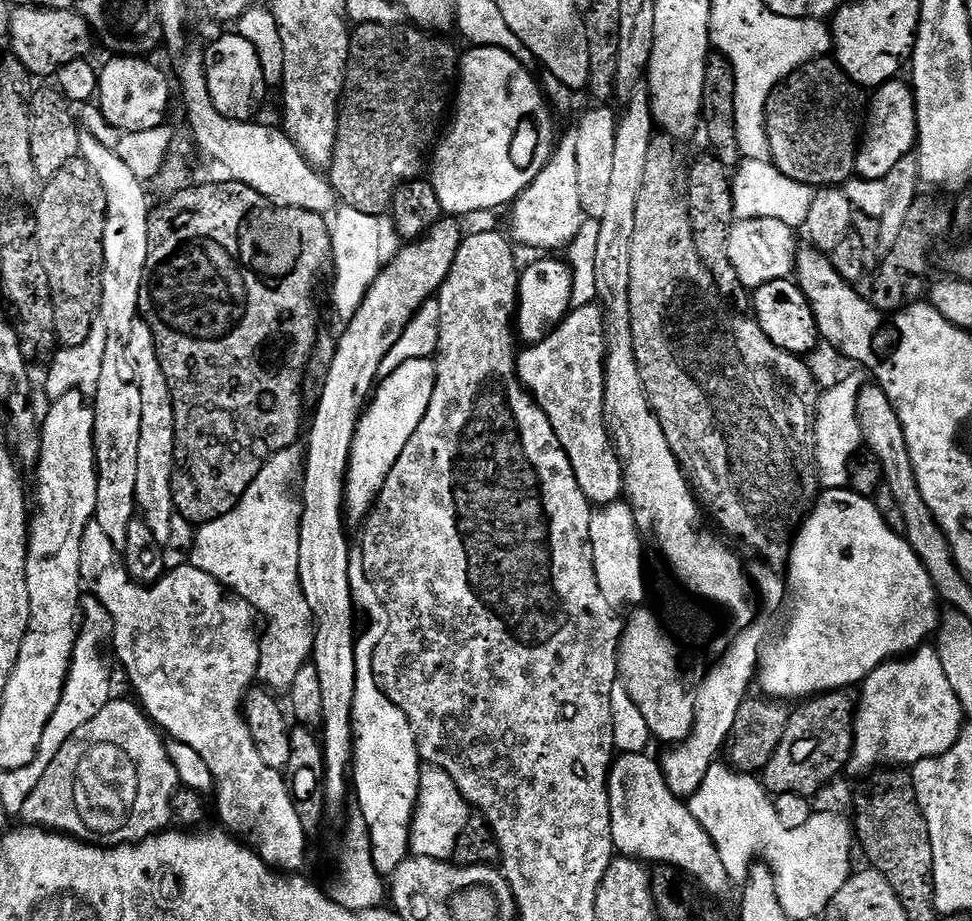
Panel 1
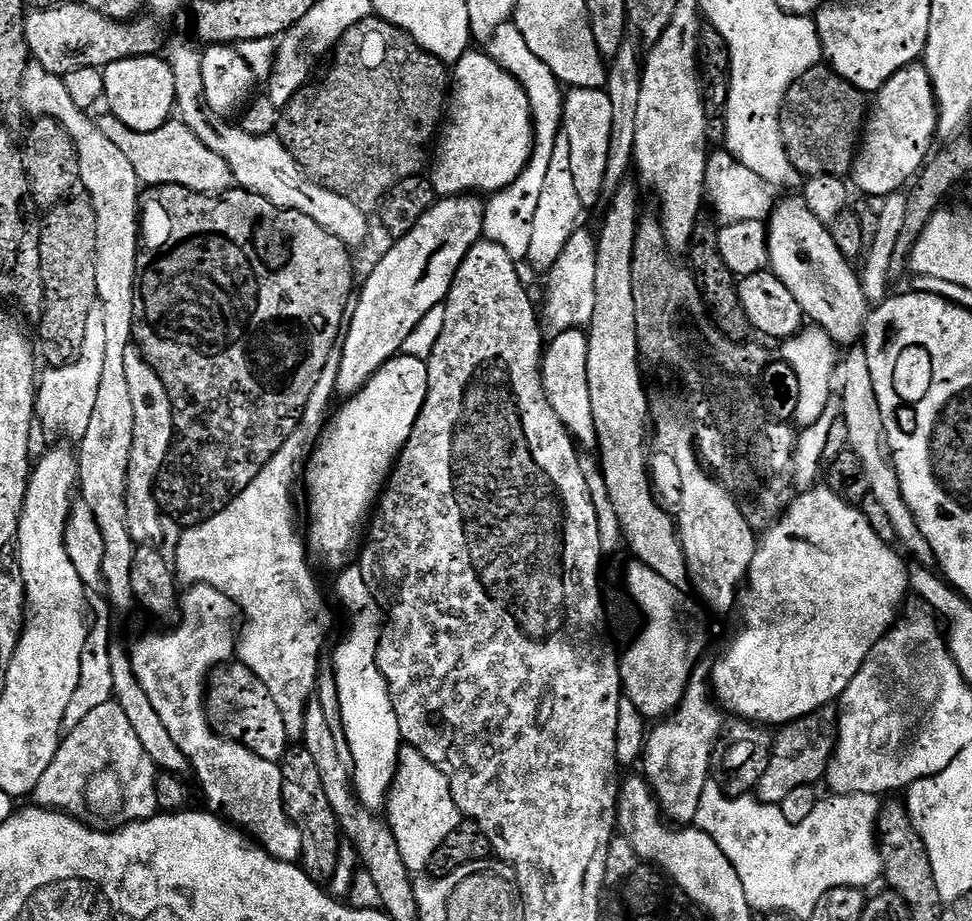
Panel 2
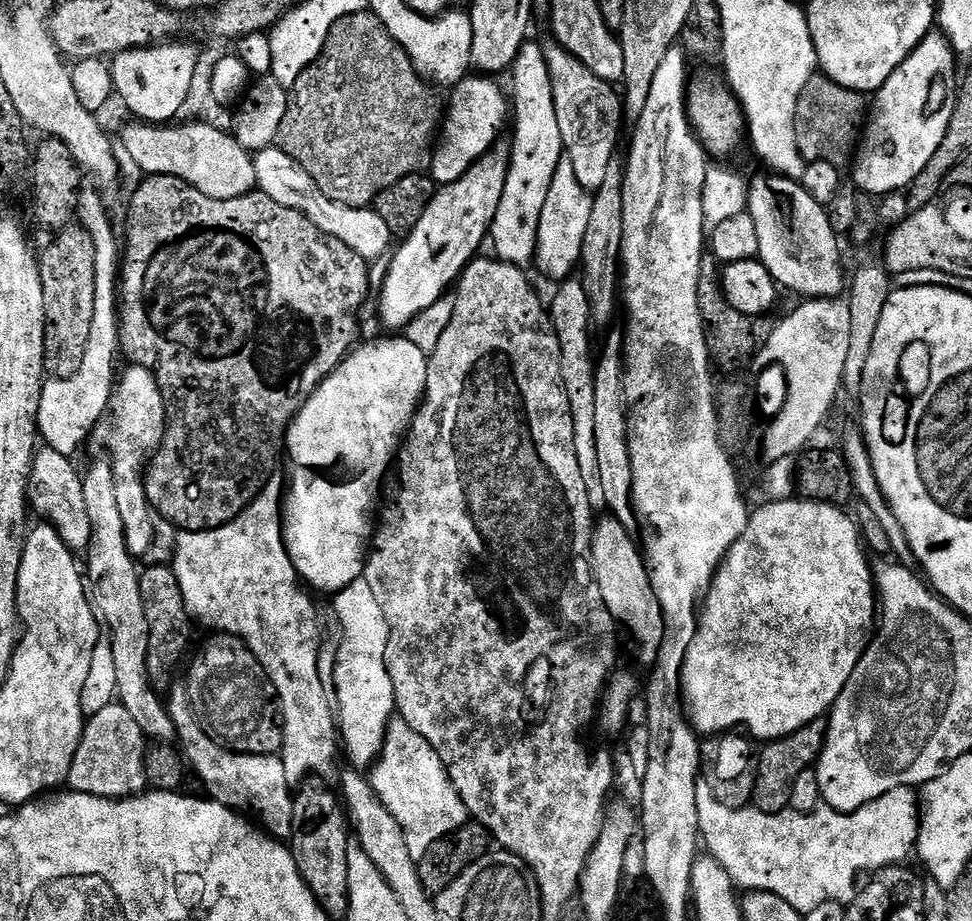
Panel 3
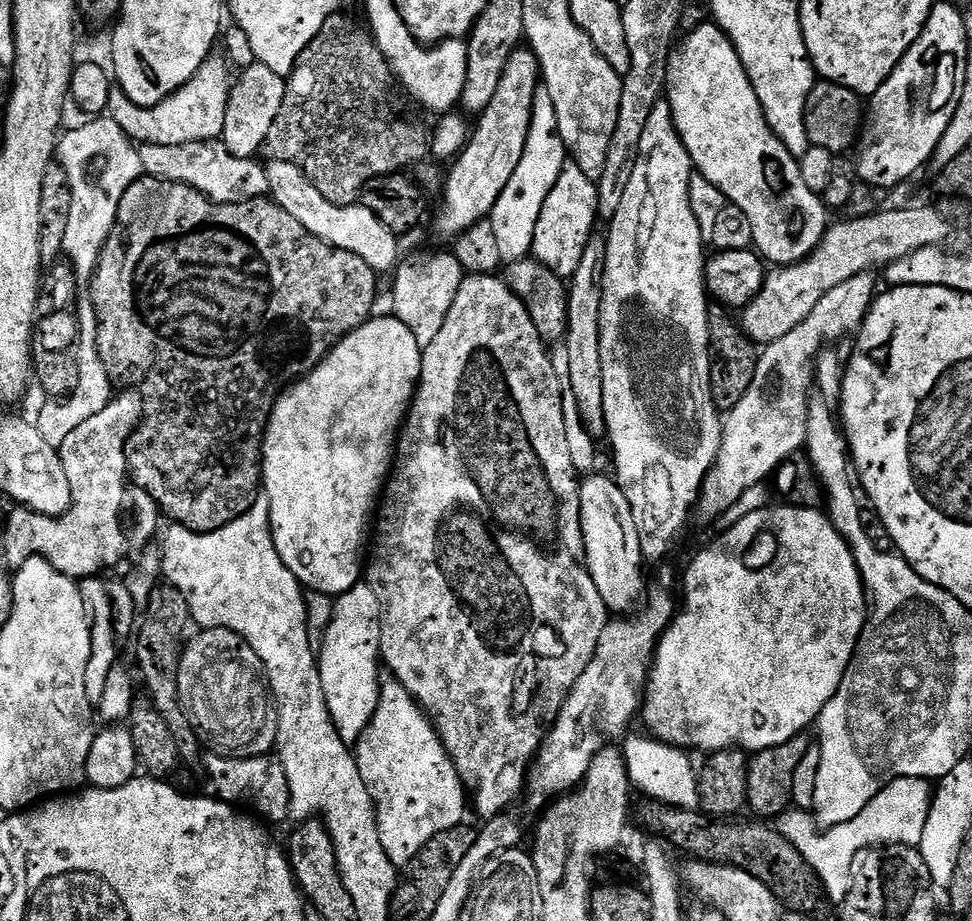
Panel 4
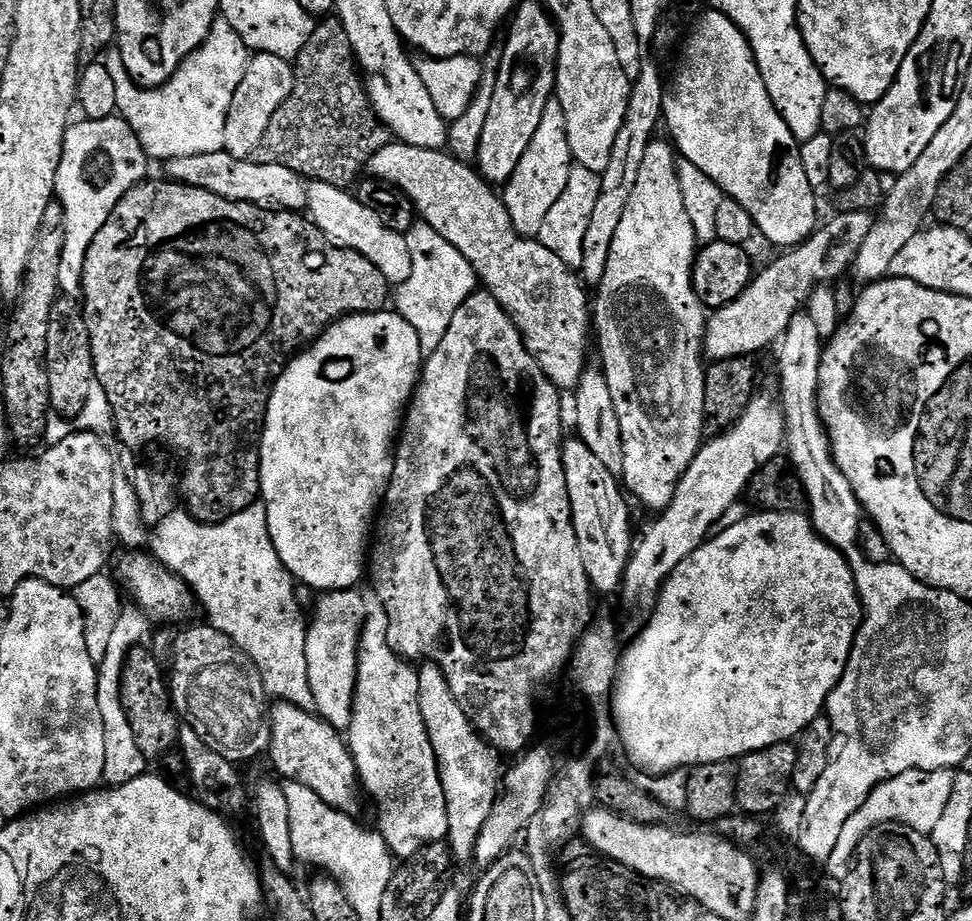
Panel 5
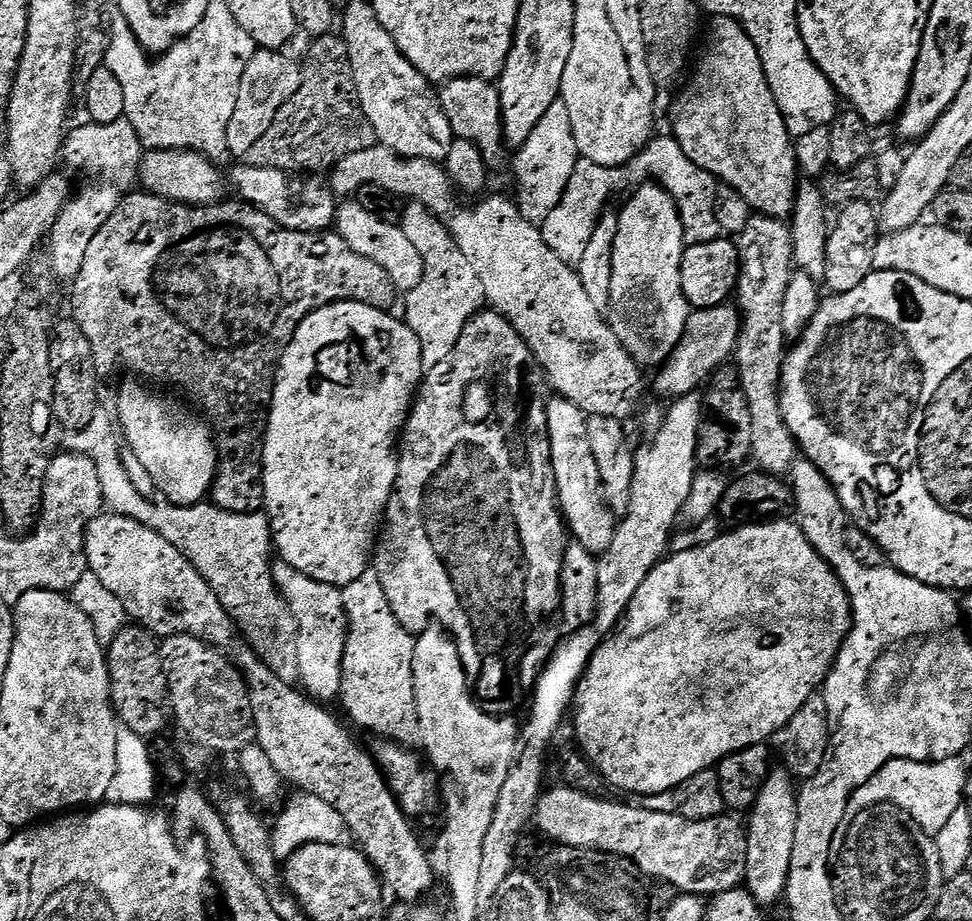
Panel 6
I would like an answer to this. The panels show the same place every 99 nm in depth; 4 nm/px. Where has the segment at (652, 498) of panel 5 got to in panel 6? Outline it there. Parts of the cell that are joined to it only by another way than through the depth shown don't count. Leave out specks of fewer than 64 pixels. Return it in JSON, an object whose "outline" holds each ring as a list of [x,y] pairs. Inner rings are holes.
{"outline":[[[641,184],[628,198],[624,209],[618,212],[618,232],[614,234],[612,250],[614,278],[610,278],[608,308],[620,335],[620,345],[637,364],[660,366],[678,346],[690,311],[682,294],[680,277],[686,247],[684,227],[676,201],[659,184]]]}

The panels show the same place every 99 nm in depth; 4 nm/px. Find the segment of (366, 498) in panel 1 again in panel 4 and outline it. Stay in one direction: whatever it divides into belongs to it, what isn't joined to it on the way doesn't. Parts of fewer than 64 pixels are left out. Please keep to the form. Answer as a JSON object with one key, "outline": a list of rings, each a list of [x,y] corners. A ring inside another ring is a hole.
{"outline":[[[392,314],[387,316],[377,315],[368,319],[358,330],[346,334],[346,338],[332,347],[331,352],[323,362],[319,364],[310,375],[302,380],[297,380],[277,400],[272,417],[268,423],[268,433],[264,435],[264,463],[262,465],[262,488],[266,493],[266,501],[269,504],[269,518],[272,521],[272,534],[274,546],[282,558],[282,562],[295,574],[297,580],[305,589],[313,588],[316,592],[325,592],[329,598],[335,598],[344,592],[351,590],[353,586],[361,583],[362,560],[360,555],[365,555],[364,535],[369,535],[370,521],[378,508],[378,501],[386,487],[386,481],[394,467],[396,445],[401,427],[407,417],[408,410],[412,406],[416,389],[420,382],[420,357],[422,350],[414,334],[410,332],[410,326]]]}

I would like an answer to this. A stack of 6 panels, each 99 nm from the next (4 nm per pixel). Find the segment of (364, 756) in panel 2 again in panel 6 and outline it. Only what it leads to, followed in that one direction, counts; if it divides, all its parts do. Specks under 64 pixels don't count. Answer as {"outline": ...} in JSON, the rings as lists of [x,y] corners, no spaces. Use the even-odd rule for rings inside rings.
{"outline":[[[281,559],[273,563],[272,577],[296,623],[298,680],[304,683],[303,691],[318,702],[335,701],[340,695],[342,658],[348,637],[348,615],[344,612],[343,591],[335,584],[318,582],[294,570],[294,566]]]}

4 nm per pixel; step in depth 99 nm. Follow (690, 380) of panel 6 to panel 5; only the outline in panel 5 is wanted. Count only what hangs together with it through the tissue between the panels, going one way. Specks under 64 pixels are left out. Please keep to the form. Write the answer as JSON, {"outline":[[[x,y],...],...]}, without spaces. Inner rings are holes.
{"outline":[[[841,212],[833,215],[829,224],[821,223],[816,231],[809,235],[802,244],[789,247],[785,256],[780,256],[769,268],[764,268],[753,275],[752,281],[726,306],[715,309],[711,313],[708,325],[704,327],[704,355],[709,361],[729,360],[739,356],[755,357],[756,352],[768,348],[777,343],[783,337],[785,330],[790,326],[794,317],[807,305],[808,298],[812,294],[814,286],[824,286],[828,280],[836,280],[840,275],[847,273],[856,261],[858,250],[870,234],[874,223],[874,216],[871,212]]]}

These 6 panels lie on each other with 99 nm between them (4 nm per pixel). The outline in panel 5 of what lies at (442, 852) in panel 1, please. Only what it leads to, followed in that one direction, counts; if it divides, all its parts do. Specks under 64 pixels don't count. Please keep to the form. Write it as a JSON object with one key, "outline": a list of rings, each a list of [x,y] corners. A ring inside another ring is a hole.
{"outline":[[[369,599],[367,605],[368,612],[364,616],[364,629],[360,635],[360,658],[352,721],[346,733],[346,743],[356,763],[359,783],[380,807],[378,831],[388,843],[388,851],[397,861],[403,862],[418,854],[418,850],[447,837],[446,794],[442,790],[442,778],[434,746],[430,746],[430,734],[426,730],[426,722],[422,720],[422,706],[418,698],[420,673],[409,661],[396,653],[394,646],[390,646],[386,610],[379,600]]]}

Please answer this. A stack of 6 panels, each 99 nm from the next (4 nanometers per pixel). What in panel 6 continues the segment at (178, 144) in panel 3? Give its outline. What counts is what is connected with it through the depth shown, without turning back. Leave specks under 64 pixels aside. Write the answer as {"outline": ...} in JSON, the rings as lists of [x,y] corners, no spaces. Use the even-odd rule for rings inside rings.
{"outline":[[[239,166],[230,176],[230,184],[236,187],[235,195],[245,204],[251,204],[259,212],[265,212],[274,222],[284,228],[299,232],[322,232],[333,227],[338,204],[327,191],[320,188],[295,188],[291,184],[289,173],[273,168],[250,168]]]}

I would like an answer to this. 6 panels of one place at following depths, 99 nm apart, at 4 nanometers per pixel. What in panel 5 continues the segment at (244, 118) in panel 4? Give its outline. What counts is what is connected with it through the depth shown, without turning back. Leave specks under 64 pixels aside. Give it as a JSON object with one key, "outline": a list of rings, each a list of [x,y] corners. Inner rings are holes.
{"outline":[[[265,52],[253,55],[248,61],[248,69],[238,85],[238,90],[234,90],[234,102],[230,102],[230,110],[226,118],[224,151],[239,160],[249,159],[258,142],[262,142],[262,134],[266,134],[266,126],[270,126],[270,118],[278,114],[278,106],[282,106],[282,102],[290,98],[297,83],[298,77],[289,61]]]}

